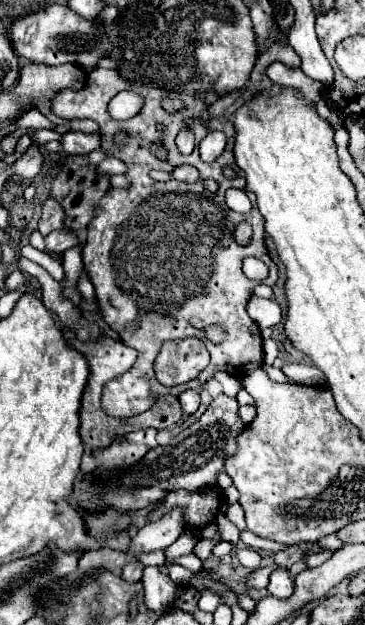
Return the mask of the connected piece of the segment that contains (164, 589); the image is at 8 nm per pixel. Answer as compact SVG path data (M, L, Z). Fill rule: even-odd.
M144 568L142 584L146 590L146 606L148 608L170 608L176 598L176 584L162 574L158 568Z

